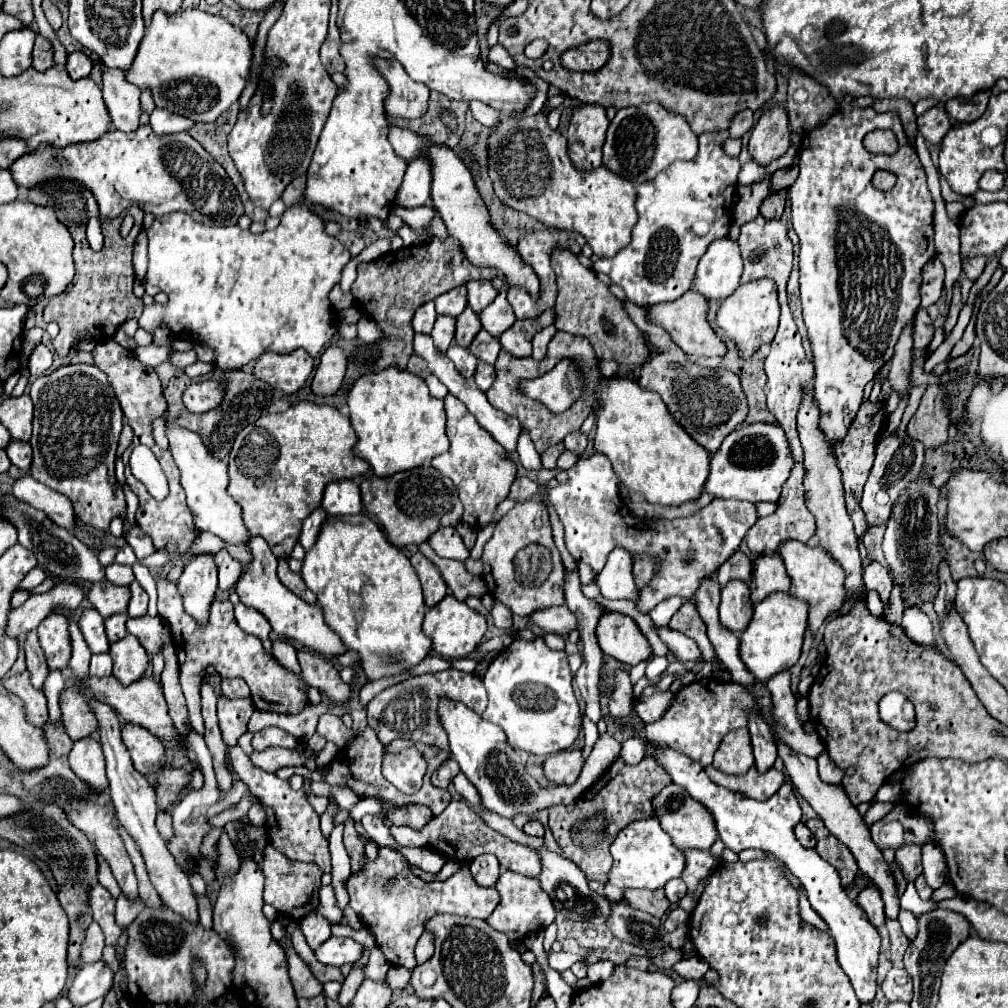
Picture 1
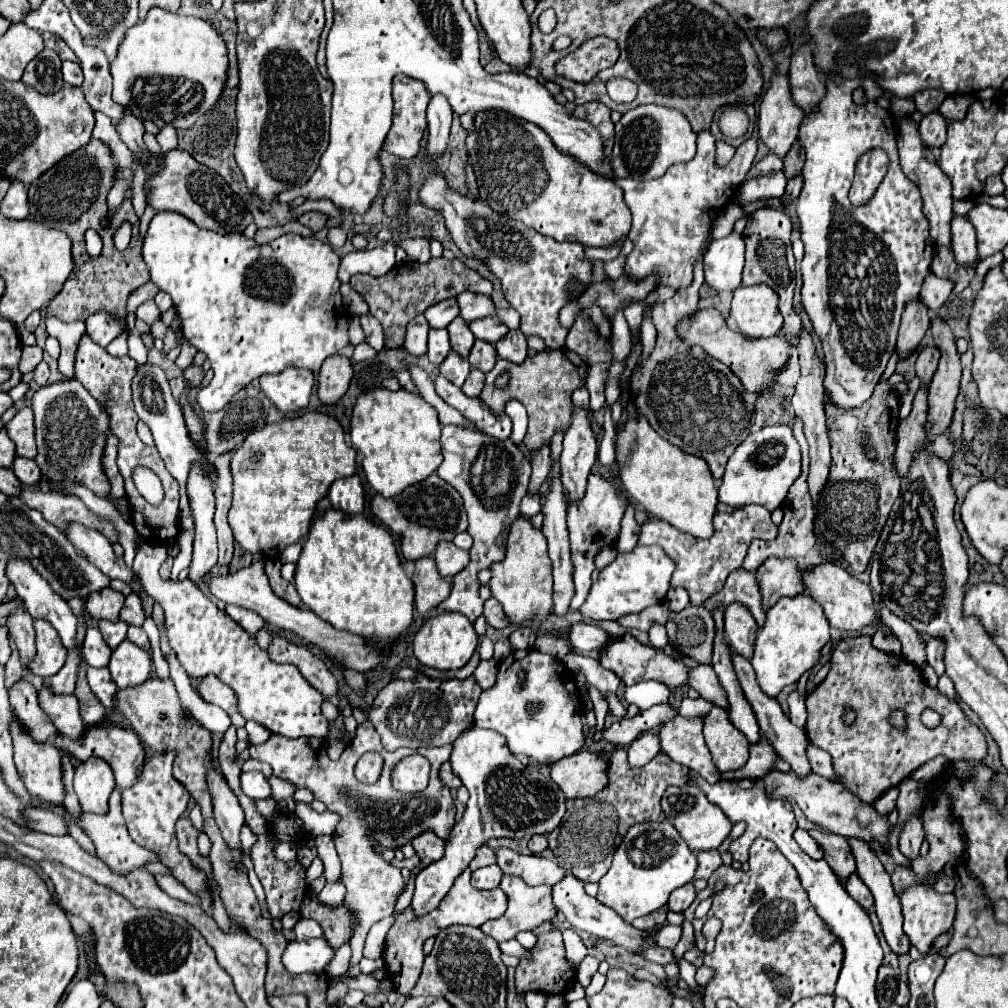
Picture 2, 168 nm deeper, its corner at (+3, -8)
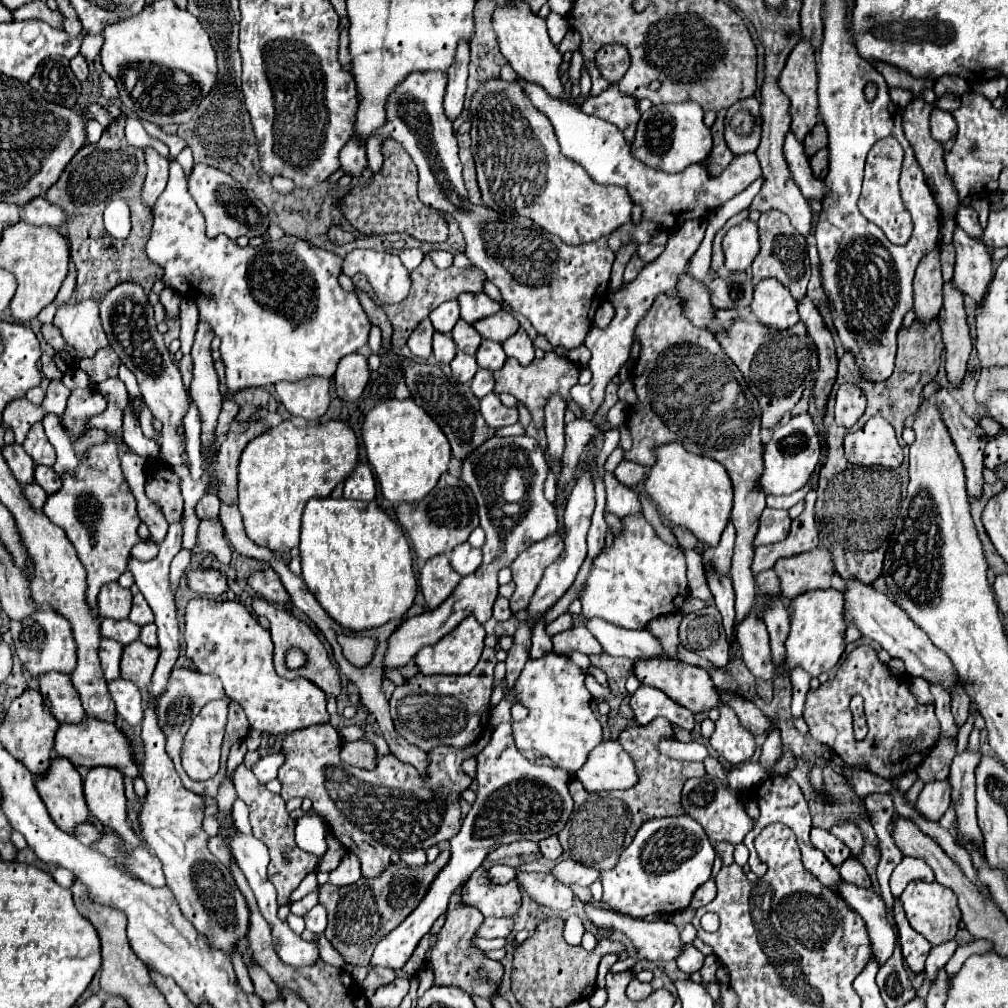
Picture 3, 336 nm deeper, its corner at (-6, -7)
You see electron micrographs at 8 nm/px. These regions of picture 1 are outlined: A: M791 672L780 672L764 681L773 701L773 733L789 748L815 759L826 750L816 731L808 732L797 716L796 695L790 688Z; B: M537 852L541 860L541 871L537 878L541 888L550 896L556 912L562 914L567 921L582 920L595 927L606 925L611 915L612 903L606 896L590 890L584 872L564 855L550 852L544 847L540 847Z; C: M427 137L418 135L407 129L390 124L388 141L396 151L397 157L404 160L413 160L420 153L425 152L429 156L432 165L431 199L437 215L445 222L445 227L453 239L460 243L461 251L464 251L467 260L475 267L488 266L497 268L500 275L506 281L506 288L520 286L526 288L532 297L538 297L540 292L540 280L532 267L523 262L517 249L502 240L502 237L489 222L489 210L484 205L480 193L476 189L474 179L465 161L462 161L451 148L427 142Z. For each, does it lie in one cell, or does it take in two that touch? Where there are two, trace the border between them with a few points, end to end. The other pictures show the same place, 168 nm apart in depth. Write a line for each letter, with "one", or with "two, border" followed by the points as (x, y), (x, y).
A: one
B: one
C: one

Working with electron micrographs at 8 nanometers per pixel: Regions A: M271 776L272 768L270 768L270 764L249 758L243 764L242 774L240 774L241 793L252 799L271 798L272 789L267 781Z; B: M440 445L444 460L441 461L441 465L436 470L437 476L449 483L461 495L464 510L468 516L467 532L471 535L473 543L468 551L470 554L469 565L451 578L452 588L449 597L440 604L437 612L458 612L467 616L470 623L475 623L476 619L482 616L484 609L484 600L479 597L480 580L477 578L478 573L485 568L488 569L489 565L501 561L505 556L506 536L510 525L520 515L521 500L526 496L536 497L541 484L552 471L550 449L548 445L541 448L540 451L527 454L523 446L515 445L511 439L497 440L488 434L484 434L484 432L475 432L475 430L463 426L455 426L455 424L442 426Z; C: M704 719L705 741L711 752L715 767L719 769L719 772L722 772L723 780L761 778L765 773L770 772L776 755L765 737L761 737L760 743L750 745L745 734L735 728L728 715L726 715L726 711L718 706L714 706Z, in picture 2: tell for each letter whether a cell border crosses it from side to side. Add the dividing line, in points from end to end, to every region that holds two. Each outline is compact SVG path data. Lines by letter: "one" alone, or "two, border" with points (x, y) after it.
A: two, border (242, 772), (259, 770), (267, 778)
B: two, border (529, 454), (531, 472), (526, 487), (527, 495)
C: two, border (750, 745), (749, 756), (746, 762), (737, 769), (722, 773)

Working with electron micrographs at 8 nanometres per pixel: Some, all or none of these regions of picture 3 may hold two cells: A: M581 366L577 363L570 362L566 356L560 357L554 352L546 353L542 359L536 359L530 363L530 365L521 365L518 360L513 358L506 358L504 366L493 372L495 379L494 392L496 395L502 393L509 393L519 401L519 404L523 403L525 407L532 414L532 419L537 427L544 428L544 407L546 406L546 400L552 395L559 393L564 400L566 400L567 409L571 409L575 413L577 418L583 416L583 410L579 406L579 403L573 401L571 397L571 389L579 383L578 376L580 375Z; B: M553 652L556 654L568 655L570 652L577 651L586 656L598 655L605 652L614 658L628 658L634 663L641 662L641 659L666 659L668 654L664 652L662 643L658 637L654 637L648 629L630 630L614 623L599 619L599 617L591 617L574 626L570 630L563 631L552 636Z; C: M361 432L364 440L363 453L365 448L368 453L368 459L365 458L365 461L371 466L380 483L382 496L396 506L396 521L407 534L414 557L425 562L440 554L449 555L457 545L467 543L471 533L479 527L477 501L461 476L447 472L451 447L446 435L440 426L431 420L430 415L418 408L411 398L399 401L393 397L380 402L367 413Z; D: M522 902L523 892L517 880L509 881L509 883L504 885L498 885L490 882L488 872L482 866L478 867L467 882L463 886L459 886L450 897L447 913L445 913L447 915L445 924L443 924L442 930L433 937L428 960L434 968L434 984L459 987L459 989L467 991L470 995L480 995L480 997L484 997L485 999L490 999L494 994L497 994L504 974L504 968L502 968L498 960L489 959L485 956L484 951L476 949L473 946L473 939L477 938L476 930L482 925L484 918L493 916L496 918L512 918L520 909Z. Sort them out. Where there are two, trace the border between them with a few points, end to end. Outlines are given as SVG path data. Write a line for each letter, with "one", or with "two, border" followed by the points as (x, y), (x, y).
A: one
B: two, border (583, 621), (585, 627), (596, 639), (603, 651)
C: two, border (447, 472), (437, 480), (436, 485), (420, 501), (401, 502), (395, 505)
D: two, border (463, 886), (461, 897), (466, 902), (475, 906), (485, 917)

